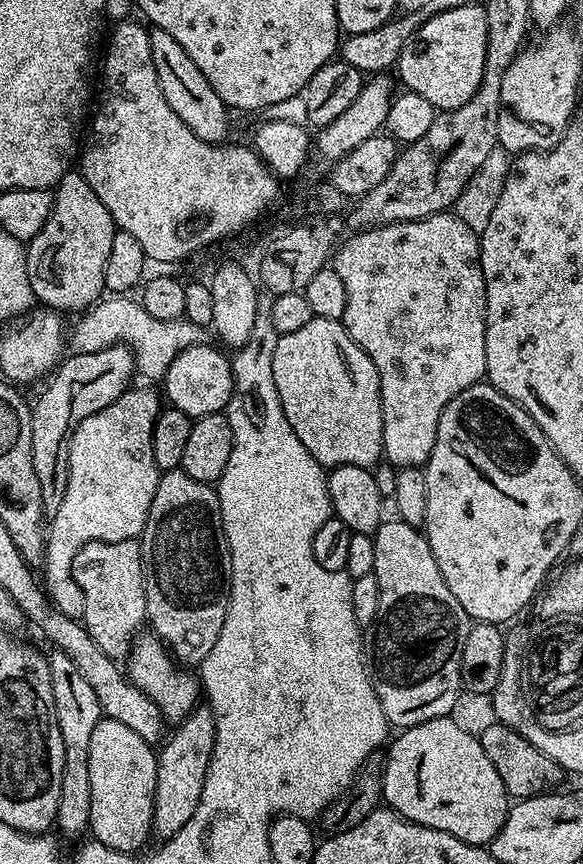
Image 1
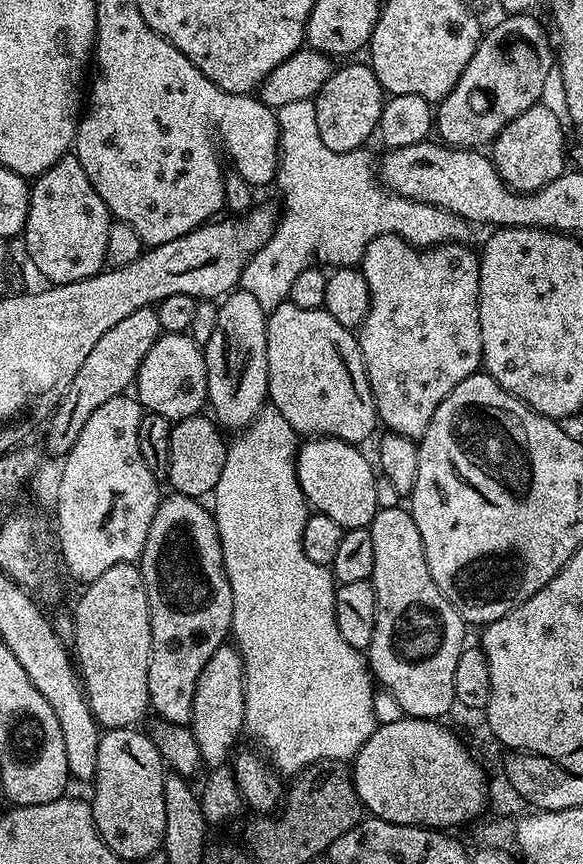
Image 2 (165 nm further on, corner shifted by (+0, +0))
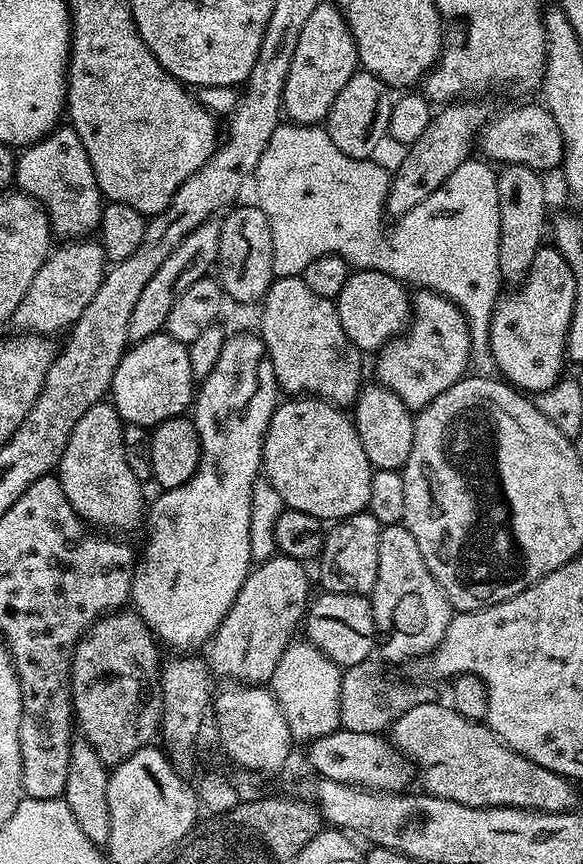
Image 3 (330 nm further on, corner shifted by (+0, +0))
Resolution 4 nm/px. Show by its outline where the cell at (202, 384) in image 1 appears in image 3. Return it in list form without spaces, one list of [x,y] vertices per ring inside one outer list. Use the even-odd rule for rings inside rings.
[[[167,331],[155,332],[150,338],[135,341],[118,362],[118,370],[114,370],[110,402],[125,424],[137,424],[151,430],[170,418],[185,415],[193,400],[190,354],[187,347],[179,344]]]

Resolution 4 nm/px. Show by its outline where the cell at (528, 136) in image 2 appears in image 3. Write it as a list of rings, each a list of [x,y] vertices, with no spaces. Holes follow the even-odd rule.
[[[509,164],[499,169],[496,181],[498,182],[498,194],[500,195],[500,237],[498,238],[498,266],[500,267],[500,279],[505,285],[519,286],[528,276],[530,266],[534,262],[534,254],[546,240],[546,225],[548,220],[548,192],[544,189],[545,177],[535,168],[528,168],[525,164]]]

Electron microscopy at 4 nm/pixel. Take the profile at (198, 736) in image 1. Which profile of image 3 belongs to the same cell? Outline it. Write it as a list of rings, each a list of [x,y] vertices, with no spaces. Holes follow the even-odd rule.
[[[273,554],[269,560],[261,560],[259,563],[253,567],[252,571],[248,573],[246,582],[242,586],[242,590],[238,590],[238,598],[234,598],[234,602],[230,606],[230,610],[222,618],[222,622],[218,627],[216,627],[216,632],[212,636],[210,643],[206,648],[206,659],[208,661],[208,667],[213,675],[213,677],[220,678],[220,676],[225,676],[225,681],[228,682],[239,682],[242,684],[250,684],[253,686],[264,686],[271,681],[274,670],[278,666],[278,662],[282,658],[282,654],[288,648],[288,645],[293,643],[294,637],[292,636],[296,632],[296,627],[301,627],[302,621],[305,619],[306,613],[308,611],[308,606],[310,603],[310,595],[308,596],[308,591],[311,590],[312,584],[308,581],[308,572],[301,561],[290,558],[289,556],[282,556],[279,554]]]

